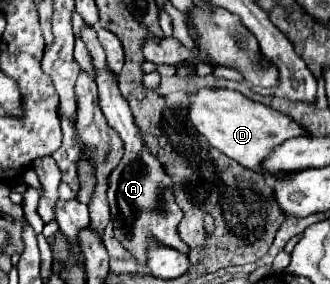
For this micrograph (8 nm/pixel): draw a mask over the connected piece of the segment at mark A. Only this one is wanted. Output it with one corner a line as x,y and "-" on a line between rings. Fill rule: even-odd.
82,26
82,40
92,56
92,66
96,72
96,84
98,84
98,96
100,96
100,110
102,110
104,118
108,120
108,126
114,128
124,142
124,156
122,156
120,164
112,170
110,188
108,188
114,236
136,258
138,264
148,264
148,258
146,258
148,240
156,240
168,248
188,254
190,252
188,246
178,236
178,224
182,220
182,210
174,202
172,182
168,180
164,168
160,168
160,162
156,160
156,156
152,156
152,152
148,152
148,148
144,148
144,140
140,140
140,132
132,120
130,106
122,98
122,94
118,90
118,82
108,70
106,54
96,38
96,30

